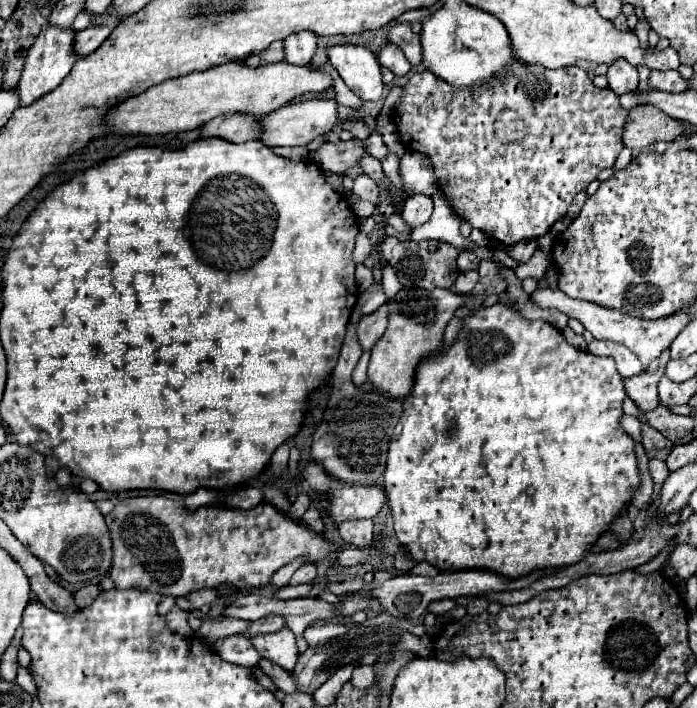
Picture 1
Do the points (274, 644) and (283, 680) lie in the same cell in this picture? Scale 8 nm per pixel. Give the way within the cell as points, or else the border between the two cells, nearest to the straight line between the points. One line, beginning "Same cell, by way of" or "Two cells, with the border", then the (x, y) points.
Two cells, with the border (261, 659), (269, 660), (270, 662), (273, 662), (274, 664), (281, 666), (285, 671), (291, 673)

